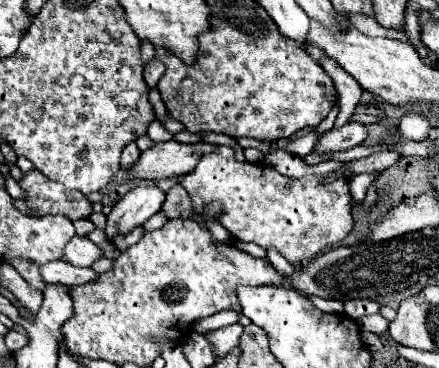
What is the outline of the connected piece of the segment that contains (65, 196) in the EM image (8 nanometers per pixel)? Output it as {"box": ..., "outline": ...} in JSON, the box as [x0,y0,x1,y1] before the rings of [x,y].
{"box":[20,170,92,220],"outline":[[[32,170],[24,174],[20,180],[22,190],[28,194],[26,204],[30,208],[38,208],[36,216],[46,214],[62,214],[70,220],[88,218],[92,212],[92,204],[78,190],[66,190],[62,184],[48,180],[42,172]]]}

